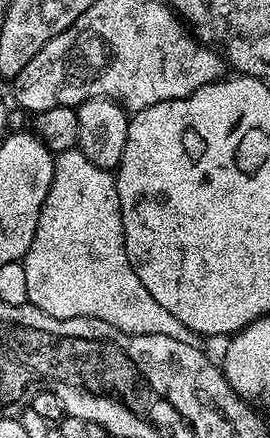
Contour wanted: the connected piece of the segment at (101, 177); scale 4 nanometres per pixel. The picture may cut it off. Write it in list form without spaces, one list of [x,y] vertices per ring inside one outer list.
[[[64,150],[62,154],[54,157],[51,188],[39,212],[35,240],[31,240],[31,248],[25,253],[23,261],[27,272],[28,305],[47,312],[47,316],[94,318],[103,320],[128,334],[171,336],[171,340],[179,340],[179,344],[198,345],[198,334],[184,326],[178,318],[171,316],[167,308],[159,305],[151,296],[151,292],[143,288],[143,280],[135,276],[135,268],[131,268],[125,247],[114,171],[91,164],[91,160],[87,160],[87,156],[83,156],[81,150]]]

